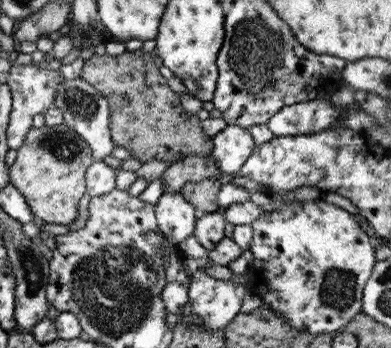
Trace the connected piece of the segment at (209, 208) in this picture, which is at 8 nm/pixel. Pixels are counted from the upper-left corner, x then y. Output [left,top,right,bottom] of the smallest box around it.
[179,178,221,214]

